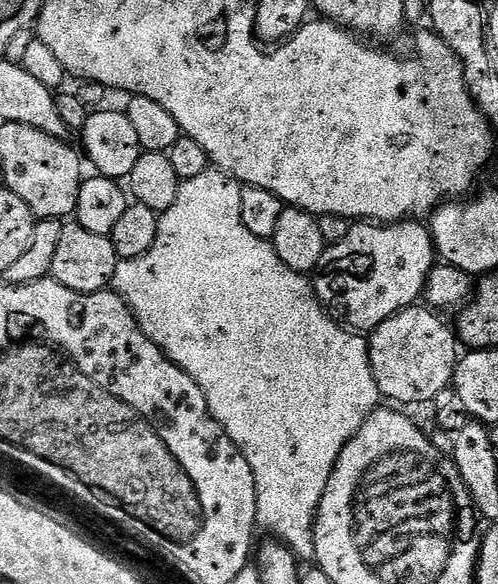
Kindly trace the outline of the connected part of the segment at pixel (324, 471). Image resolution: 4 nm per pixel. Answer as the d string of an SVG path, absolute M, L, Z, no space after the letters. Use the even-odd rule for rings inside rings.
M210 170L199 174L199 178L182 180L179 194L175 194L175 202L171 202L167 211L160 213L159 234L155 234L155 246L151 246L151 250L147 250L147 254L139 258L118 260L111 284L117 295L123 297L133 311L133 317L139 322L143 334L147 334L147 338L151 338L155 346L162 348L171 362L175 362L183 371L191 374L191 378L195 378L199 390L203 390L207 398L211 414L221 423L223 430L227 430L231 442L239 446L243 458L247 458L247 466L251 466L251 474L255 474L258 525L273 535L270 537L290 548L298 561L312 561L315 557L313 527L317 521L317 507L327 490L327 482L331 478L335 462L343 446L359 431L363 422L367 422L369 415L382 403L383 397L371 370L368 339L330 316L313 288L313 280L308 275L291 270L291 266L281 261L270 241L255 238L255 234L251 234L247 226L243 226L243 218L239 214L241 190L242 185L220 170Z

